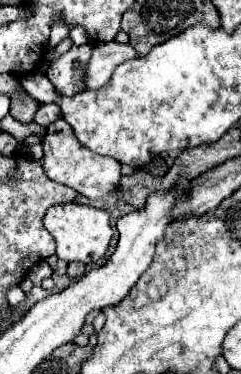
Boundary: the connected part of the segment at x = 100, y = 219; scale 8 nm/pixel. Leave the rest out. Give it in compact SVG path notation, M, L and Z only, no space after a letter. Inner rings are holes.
M69 202L69 204L57 204L51 206L45 212L43 218L43 226L47 228L47 232L53 236L55 244L57 244L57 258L69 262L85 262L85 264L93 264L97 260L101 260L107 252L107 246L113 238L113 230L109 224L109 214L105 210L93 208L93 206L83 206L77 202Z

